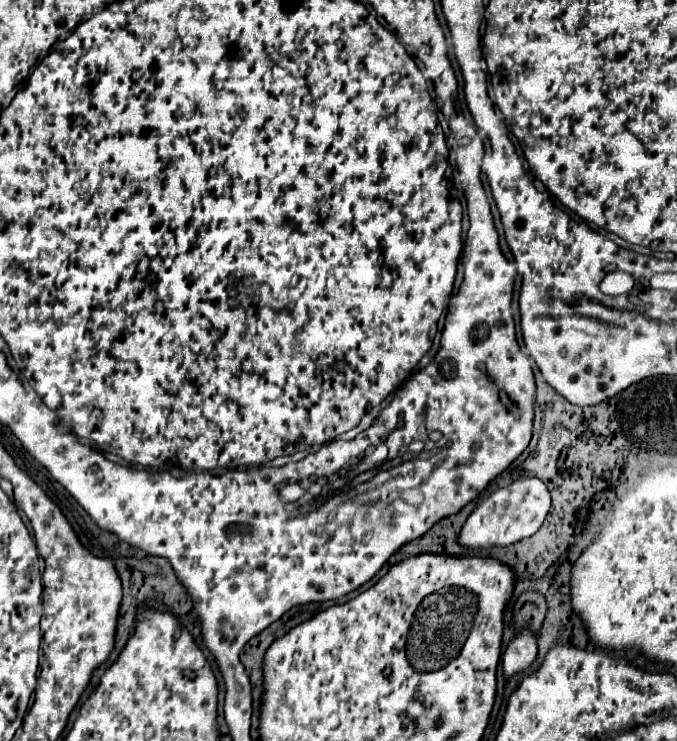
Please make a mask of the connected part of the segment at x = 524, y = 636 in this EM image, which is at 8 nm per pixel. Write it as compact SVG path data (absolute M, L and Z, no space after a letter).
M524 628L520 634L516 634L508 642L508 646L502 654L506 676L512 676L512 674L524 670L526 666L530 666L536 658L536 652L538 652L536 638L534 638L534 634L530 634L528 628Z

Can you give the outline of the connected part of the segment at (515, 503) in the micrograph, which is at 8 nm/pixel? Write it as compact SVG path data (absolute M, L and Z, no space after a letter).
M526 478L526 480L512 482L510 486L500 488L494 494L490 494L486 500L482 500L474 508L474 512L464 522L456 542L462 548L468 548L474 553L488 548L490 540L492 540L492 544L496 542L496 546L507 546L514 544L514 542L520 542L520 540L538 532L548 510L550 510L550 494L548 494L542 480Z

